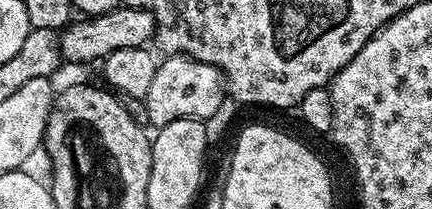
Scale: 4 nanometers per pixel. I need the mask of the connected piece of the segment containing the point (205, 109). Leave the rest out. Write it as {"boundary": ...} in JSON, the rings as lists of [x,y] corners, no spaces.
{"boundary":[[[167,56],[159,60],[159,69],[157,74],[153,74],[153,83],[149,85],[149,94],[143,96],[143,102],[149,114],[150,127],[158,130],[181,118],[210,121],[210,116],[218,114],[223,96],[225,100],[225,81],[218,68],[191,56]]]}

